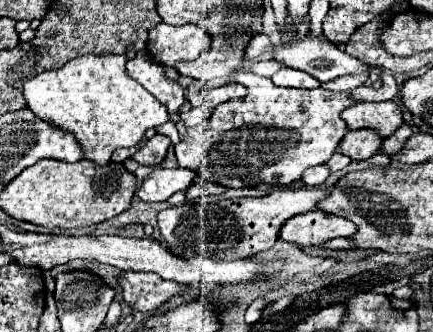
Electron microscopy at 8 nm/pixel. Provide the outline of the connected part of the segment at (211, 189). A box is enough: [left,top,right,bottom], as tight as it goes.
[187,179,225,201]

